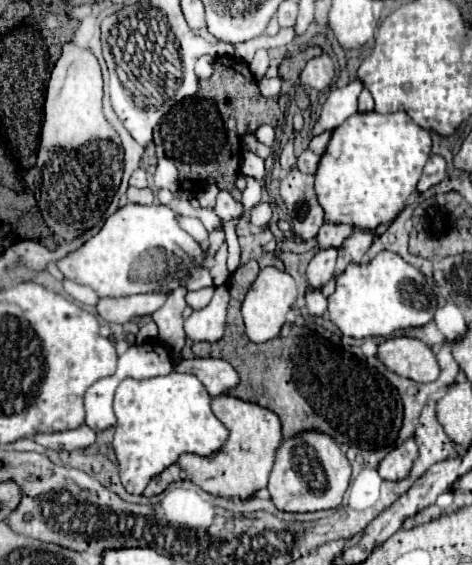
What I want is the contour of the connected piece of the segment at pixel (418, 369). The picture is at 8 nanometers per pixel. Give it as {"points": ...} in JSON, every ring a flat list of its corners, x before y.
{"points":[[390,337,378,345,378,359,394,373,412,381,438,379,440,365,434,351,416,337]]}

